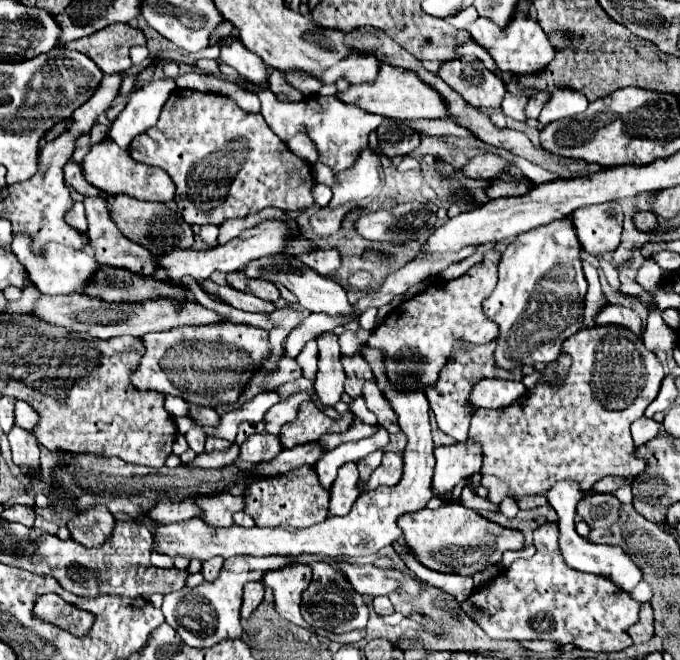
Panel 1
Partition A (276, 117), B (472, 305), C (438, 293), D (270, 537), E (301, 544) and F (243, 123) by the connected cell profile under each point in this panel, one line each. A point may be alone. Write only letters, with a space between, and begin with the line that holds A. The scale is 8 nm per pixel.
A
B C
D E
F

